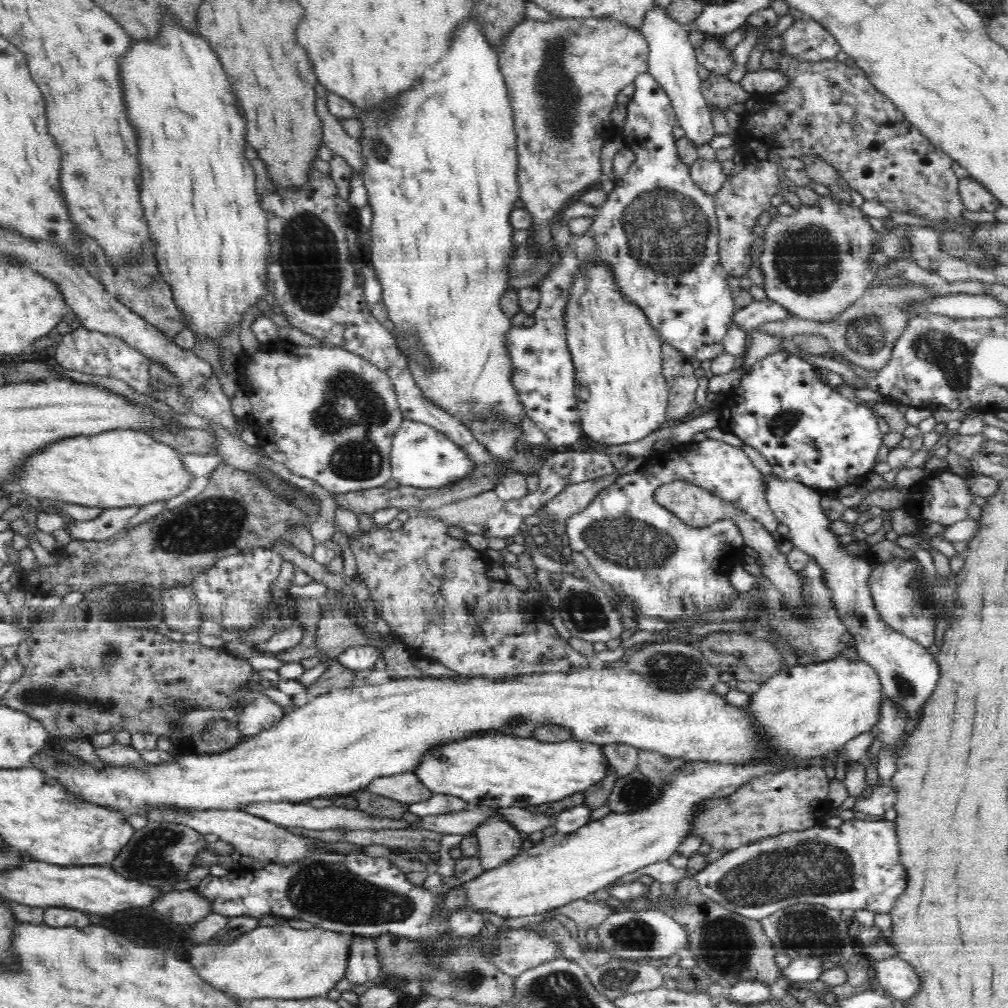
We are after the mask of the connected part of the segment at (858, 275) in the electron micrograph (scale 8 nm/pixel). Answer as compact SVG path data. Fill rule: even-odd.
M830 193L829 196L818 195L817 202L802 203L800 208L790 214L778 213L765 226L758 264L762 271L762 287L766 298L782 307L789 317L807 320L830 321L856 302L868 286L877 280L880 265L874 262L874 254L881 252L881 242L884 240L870 223L868 214L862 207L852 203L841 202Z

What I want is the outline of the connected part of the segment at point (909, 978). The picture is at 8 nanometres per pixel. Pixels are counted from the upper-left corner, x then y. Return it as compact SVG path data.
M891 956L884 960L872 961L877 982L892 996L903 1002L919 990L918 976L912 965L904 959Z

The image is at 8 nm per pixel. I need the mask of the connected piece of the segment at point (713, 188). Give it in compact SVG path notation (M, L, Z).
M698 159L694 162L689 168L689 173L698 189L714 198L729 179L719 162L704 159Z

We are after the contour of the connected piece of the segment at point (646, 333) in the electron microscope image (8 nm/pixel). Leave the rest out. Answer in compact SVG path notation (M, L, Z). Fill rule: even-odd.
M582 258L582 262L578 262L578 268L574 270L574 275L571 276L572 282L566 290L566 304L562 308L563 323L566 331L566 347L571 355L575 376L574 378L574 397L576 398L577 411L580 415L583 432L586 436L592 438L597 443L608 445L625 444L634 442L648 436L651 432L657 430L662 423L668 420L667 408L669 405L668 386L665 384L665 378L662 375L663 355L661 352L661 342L658 331L654 329L650 323L649 315L634 302L632 298L624 293L621 289L620 278L617 278L616 266L613 265L613 259Z

